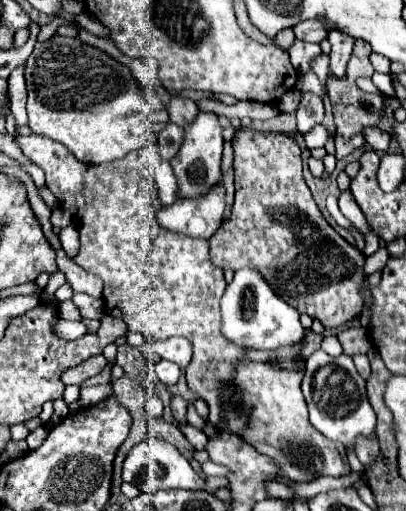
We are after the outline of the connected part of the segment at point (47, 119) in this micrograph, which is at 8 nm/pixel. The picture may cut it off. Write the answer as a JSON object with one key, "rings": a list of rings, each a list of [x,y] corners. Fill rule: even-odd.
{"rings":[[[55,34],[45,42],[37,42],[33,54],[27,58],[25,80],[29,94],[27,100],[29,128],[35,134],[65,144],[77,160],[87,164],[113,162],[127,156],[131,150],[141,148],[143,144],[155,144],[157,134],[169,122],[165,104],[153,90],[149,88],[137,90],[135,80],[127,66],[109,58],[105,52],[83,44],[79,38],[65,38]]]}

